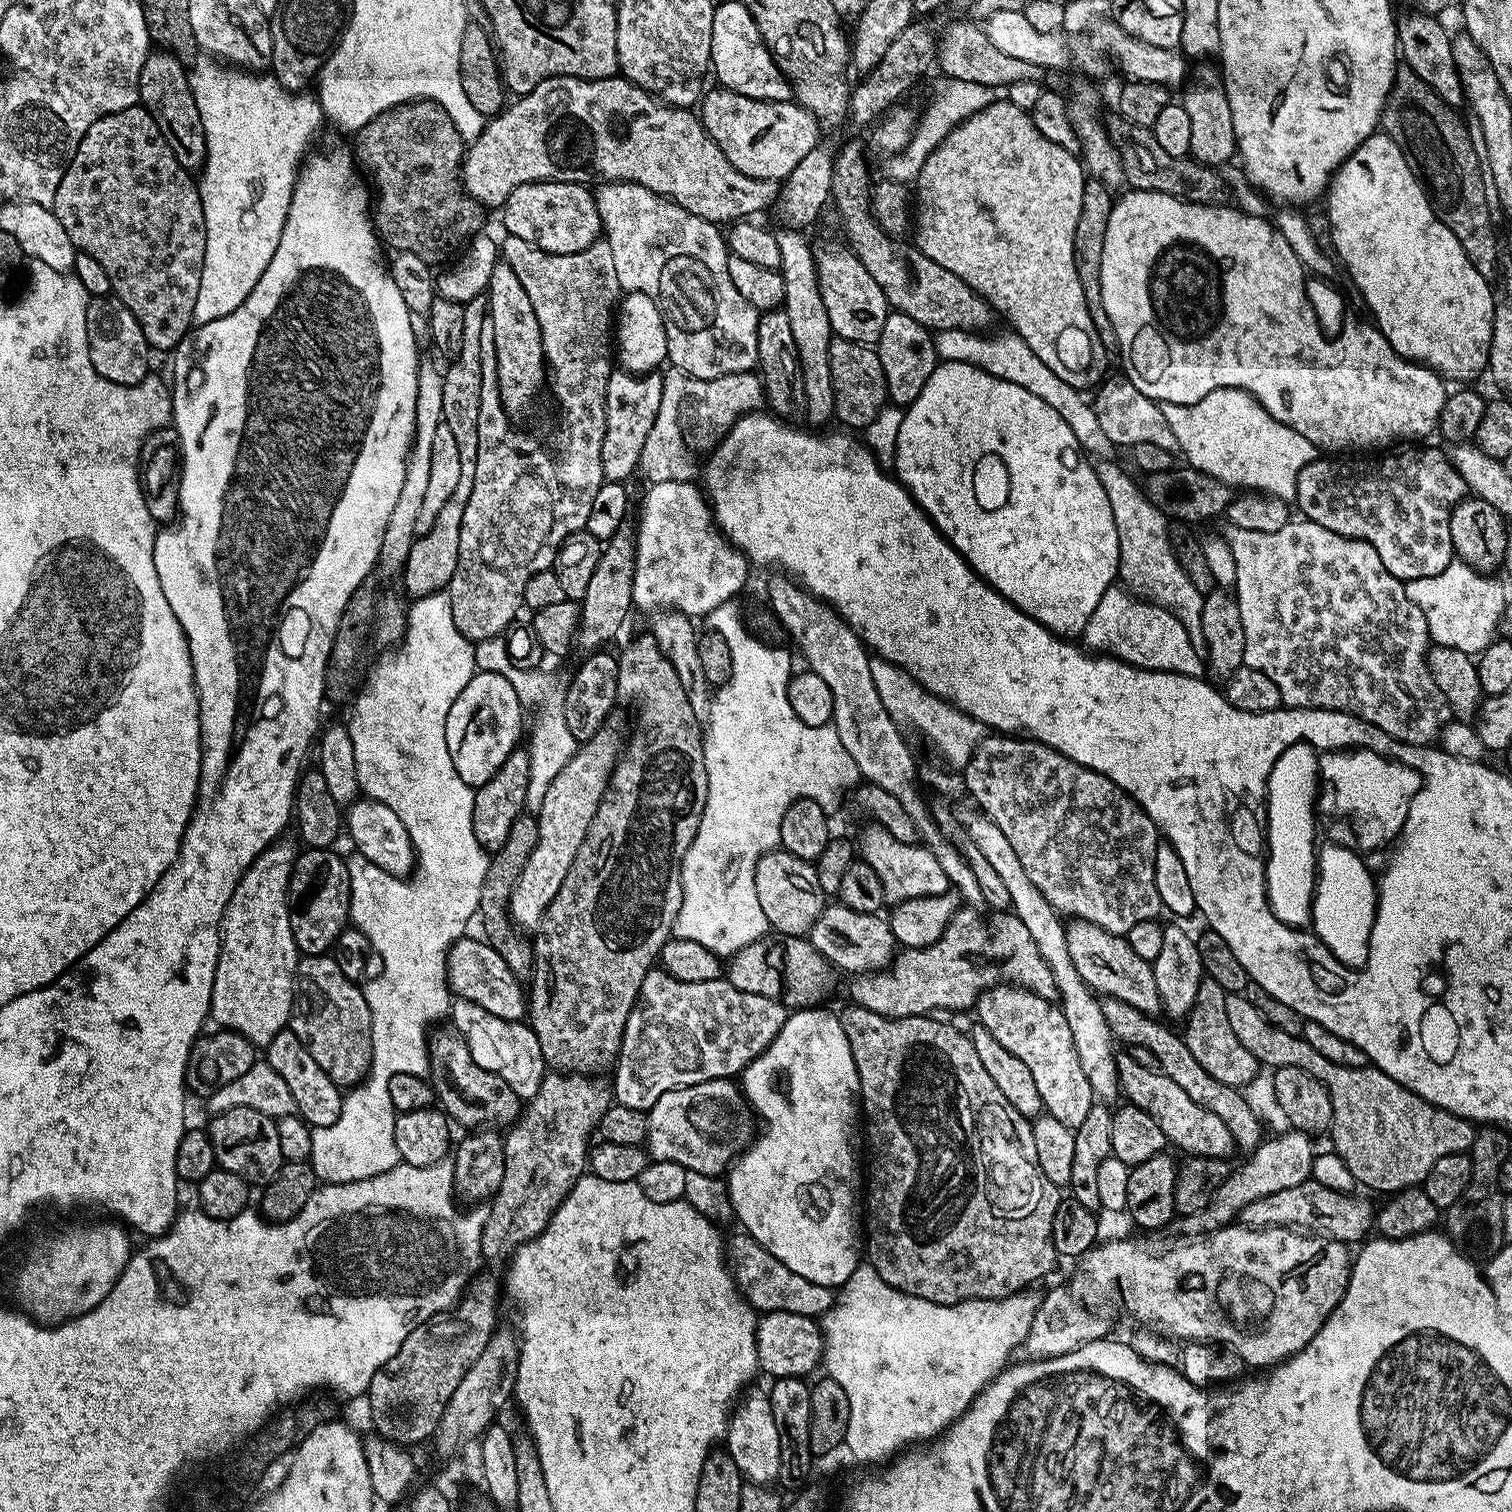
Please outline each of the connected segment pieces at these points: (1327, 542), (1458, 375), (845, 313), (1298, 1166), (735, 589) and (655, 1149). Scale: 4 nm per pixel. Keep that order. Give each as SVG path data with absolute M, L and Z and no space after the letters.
M1296 518L1282 530L1277 532L1263 532L1262 530L1242 530L1242 526L1228 524L1223 529L1224 540L1229 544L1230 551L1234 554L1237 563L1237 578L1244 584L1244 595L1239 595L1240 613L1242 614L1242 630L1246 630L1246 654L1244 667L1262 670L1274 686L1280 691L1281 705L1290 708L1325 708L1335 712L1349 712L1351 716L1361 716L1366 722L1378 726L1390 738L1401 740L1407 744L1431 745L1440 735L1440 729L1449 719L1450 713L1442 690L1434 686L1434 678L1430 678L1428 665L1428 650L1430 637L1426 618L1404 589L1405 581L1394 578L1386 566L1382 566L1382 558L1378 558L1378 550L1370 546L1365 540L1352 540L1348 536L1338 534L1334 530L1326 530L1326 526L1318 526L1313 520Z
M1373 134L1370 138L1366 138L1366 142L1362 142L1362 146L1358 146L1358 150L1354 150L1354 154L1350 154L1350 158L1342 167L1336 171L1336 175L1332 177L1332 183L1328 185L1326 193L1326 201L1328 200L1328 224L1333 244L1336 247L1336 255L1339 263L1344 263L1348 267L1348 272L1352 275L1352 280L1356 283L1356 288L1364 296L1384 296L1384 300L1392 308L1400 308L1400 320L1384 320L1379 321L1378 327L1380 333L1390 342L1393 350L1404 357L1405 360L1419 362L1425 368L1431 368L1434 372L1439 372L1445 381L1451 380L1472 380L1480 371L1488 368L1488 351L1490 350L1490 342L1492 341L1492 331L1494 330L1494 310L1496 309L1496 298L1494 288L1490 285L1489 277L1481 274L1470 262L1470 258L1462 250L1462 246L1458 242L1458 238L1454 238L1454 234L1446 227L1445 224L1434 214L1434 210L1430 206L1428 196L1424 192L1424 187L1420 184L1420 179L1410 170L1410 166L1406 162L1406 158L1402 154L1402 150L1398 150L1398 146L1390 137L1383 134Z
M824 242L821 246L818 244L813 247L819 292L829 315L833 335L837 339L872 346L880 340L890 305L881 286L874 281L855 252L842 242L841 244Z
M1287 1131L1278 1138L1265 1139L1259 1147L1253 1149L1248 1163L1240 1167L1238 1172L1234 1170L1229 1173L1227 1181L1218 1188L1218 1192L1211 1199L1210 1206L1205 1210L1177 1219L1176 1227L1178 1226L1182 1233L1188 1235L1185 1237L1196 1238L1227 1227L1239 1217L1241 1209L1250 1202L1298 1186L1311 1177L1316 1155L1316 1148L1313 1148L1311 1142L1313 1139L1304 1132Z
M687 480L652 484L640 504L640 521L634 524L636 561L632 603L637 609L645 608L648 614L657 610L671 610L689 618L707 618L727 600L736 600L748 580L750 565L747 556L724 539L724 533L716 526L705 493L694 485Z
M731 1079L707 1080L666 1090L654 1106L647 1109L648 1139L646 1151L652 1160L673 1160L678 1166L698 1174L719 1177L752 1143L754 1116L747 1107L741 1089Z

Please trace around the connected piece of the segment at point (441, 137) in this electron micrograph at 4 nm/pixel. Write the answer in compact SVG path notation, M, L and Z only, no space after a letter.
M411 100L408 104L399 104L360 129L358 139L359 159L362 164L364 159L369 174L376 176L376 188L380 191L380 205L374 208L374 227L389 249L413 252L428 264L440 266L452 251L455 253L481 231L480 219L486 215L485 209L464 191L460 182L460 165L464 162L466 142L440 104L432 100Z

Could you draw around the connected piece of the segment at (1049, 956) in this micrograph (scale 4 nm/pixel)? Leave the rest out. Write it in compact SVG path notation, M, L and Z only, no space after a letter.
M971 807L959 809L959 827L964 828L969 839L978 846L979 850L982 850L987 861L994 866L999 877L1003 879L1003 885L1010 890L1011 909L1014 911L1014 915L1024 923L1026 930L1030 930L1041 958L1048 963L1054 974L1056 991L1062 1001L1066 1022L1069 1023L1070 1030L1074 1034L1078 1062L1082 1066L1082 1070L1086 1070L1086 1078L1092 1087L1093 1097L1104 1102L1120 1100L1122 1089L1120 1075L1116 1069L1118 1052L1117 1049L1112 1049L1112 1044L1114 1045L1112 1027L1106 1022L1104 1006L1098 999L1097 993L1093 992L1086 982L1082 982L1082 974L1078 974L1078 970L1074 970L1074 962L1070 962L1070 950L1066 946L1066 934L1064 933L1065 921L1059 912L1052 909L1050 902L1046 902L1046 898L1042 898L1038 886L1034 886L1034 882L1030 882L1030 877L1022 868L1022 862L1018 862L1018 854L1014 854L1014 846L1010 846L1006 834L1002 834L1002 830L998 830L996 823L986 813L981 812L979 807Z

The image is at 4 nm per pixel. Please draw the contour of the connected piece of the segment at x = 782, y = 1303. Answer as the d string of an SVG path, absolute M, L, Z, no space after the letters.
M739 1235L727 1241L726 1259L740 1292L748 1299L748 1303L756 1309L757 1313L789 1312L820 1318L832 1309L833 1289L818 1286L814 1282L806 1282L802 1274L794 1274L790 1266L778 1262L778 1258L774 1258L774 1254L770 1254L770 1250L763 1248L753 1236Z

